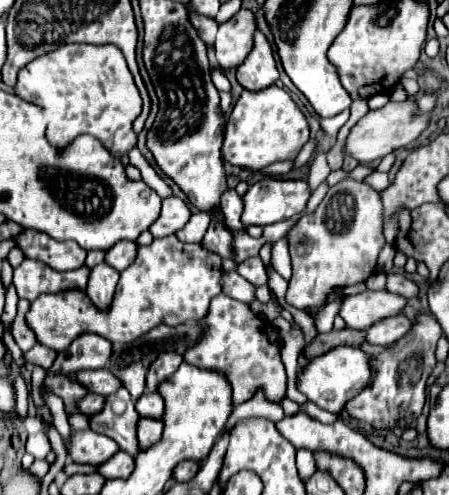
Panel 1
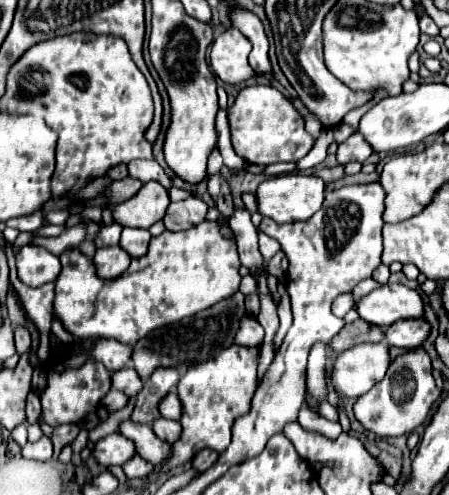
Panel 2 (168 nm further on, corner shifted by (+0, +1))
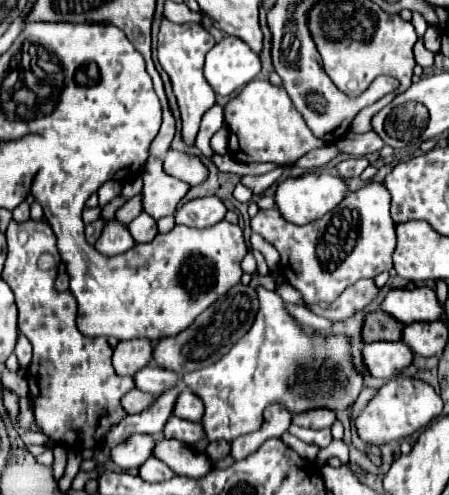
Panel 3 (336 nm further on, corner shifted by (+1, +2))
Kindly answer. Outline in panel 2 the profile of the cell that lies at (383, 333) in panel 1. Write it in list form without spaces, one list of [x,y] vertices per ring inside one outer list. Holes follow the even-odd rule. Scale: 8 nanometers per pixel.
[[[401,319],[391,327],[387,327],[389,345],[403,349],[423,347],[429,335],[431,335],[431,325],[427,323],[427,319]]]

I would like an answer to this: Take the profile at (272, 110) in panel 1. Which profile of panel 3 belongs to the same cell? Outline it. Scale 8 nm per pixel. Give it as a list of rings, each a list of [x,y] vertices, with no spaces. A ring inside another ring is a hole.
[[[264,80],[248,82],[238,96],[234,96],[224,106],[224,118],[230,128],[230,156],[242,164],[250,162],[274,162],[274,164],[286,164],[296,162],[310,150],[324,148],[326,142],[316,138],[312,130],[306,126],[300,112],[294,108],[288,94],[272,86]]]

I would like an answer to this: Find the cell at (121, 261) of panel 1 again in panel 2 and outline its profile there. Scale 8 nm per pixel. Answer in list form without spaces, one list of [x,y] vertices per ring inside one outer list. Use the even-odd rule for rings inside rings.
[[[125,227],[121,233],[121,247],[129,251],[131,257],[141,257],[147,253],[147,245],[151,241],[151,233],[147,229],[137,227]]]

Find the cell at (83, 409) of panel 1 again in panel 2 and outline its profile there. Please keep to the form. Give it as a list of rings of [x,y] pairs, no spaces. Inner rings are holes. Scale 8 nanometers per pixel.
[[[111,389],[101,403],[107,407],[109,413],[113,413],[113,411],[117,411],[117,409],[123,409],[123,407],[129,403],[129,397],[127,397],[125,393],[117,391],[117,389]]]

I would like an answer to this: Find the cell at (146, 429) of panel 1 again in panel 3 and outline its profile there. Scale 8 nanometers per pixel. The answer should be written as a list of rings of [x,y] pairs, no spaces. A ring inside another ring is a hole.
[[[170,416],[162,434],[166,438],[174,438],[174,440],[180,440],[184,444],[194,444],[204,436],[202,426],[198,422],[188,422],[188,420],[182,420],[176,416]]]

